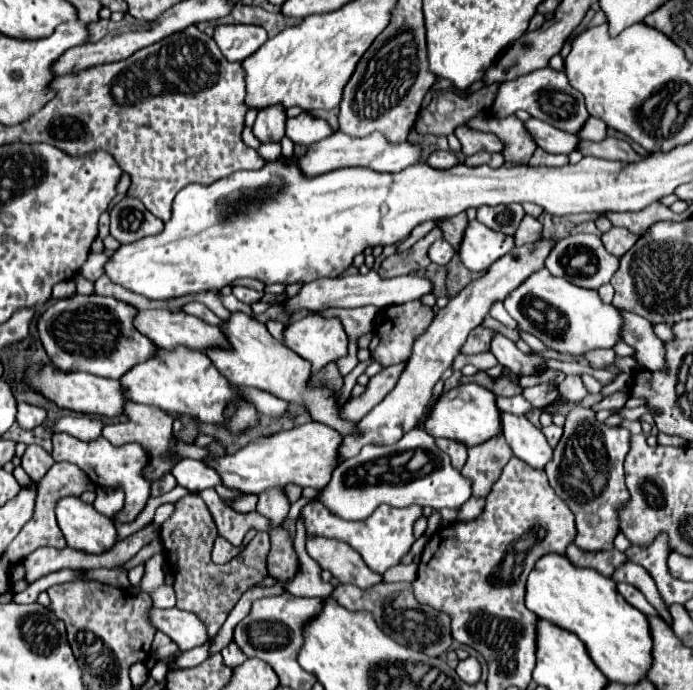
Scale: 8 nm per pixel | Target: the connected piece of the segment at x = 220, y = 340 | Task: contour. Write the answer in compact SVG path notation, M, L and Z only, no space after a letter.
M142 310L134 318L134 328L148 336L158 348L174 348L178 344L194 350L206 350L210 346L228 348L228 342L218 326L210 326L184 312Z

